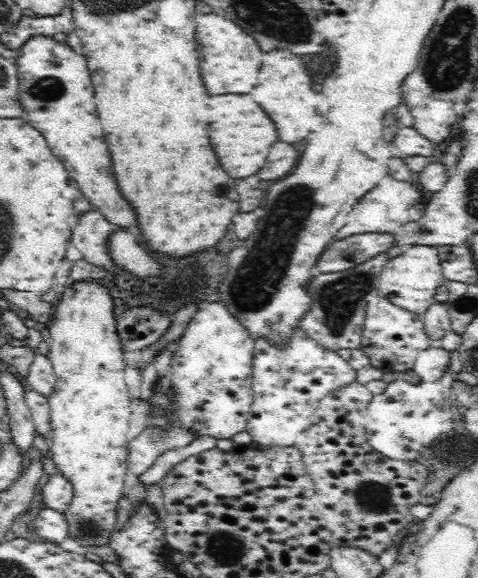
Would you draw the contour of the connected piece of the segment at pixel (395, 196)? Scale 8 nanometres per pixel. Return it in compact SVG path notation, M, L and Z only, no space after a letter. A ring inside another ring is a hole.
M386 177L365 193L348 212L344 227L336 233L336 240L356 234L386 234L408 221L420 219L426 199L413 182L401 182Z

